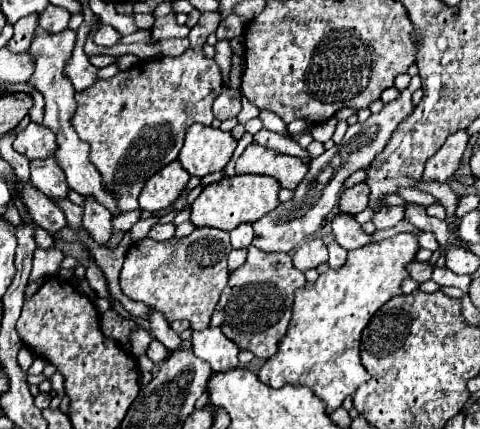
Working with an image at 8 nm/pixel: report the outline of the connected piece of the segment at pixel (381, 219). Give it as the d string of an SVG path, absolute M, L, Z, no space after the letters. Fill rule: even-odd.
M391 206L391 208L381 208L373 216L373 224L377 230L387 230L395 226L397 222L403 220L403 206Z

